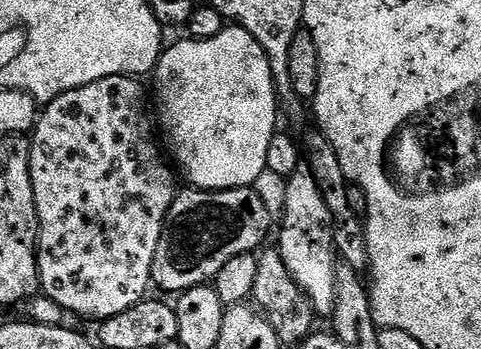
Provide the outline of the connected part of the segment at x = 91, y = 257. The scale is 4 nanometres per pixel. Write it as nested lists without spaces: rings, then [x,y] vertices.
[[[112,75],[106,79],[65,91],[59,97],[55,97],[50,103],[44,104],[43,110],[38,114],[36,124],[31,132],[33,140],[30,141],[29,152],[27,152],[29,176],[33,186],[39,228],[35,252],[35,272],[37,271],[38,277],[36,276],[36,278],[39,280],[40,290],[43,295],[45,291],[46,297],[51,302],[58,303],[63,310],[74,311],[77,315],[86,315],[87,318],[94,319],[94,321],[109,319],[113,315],[121,313],[123,309],[134,307],[146,298],[148,291],[145,290],[150,290],[153,277],[151,265],[155,261],[155,249],[159,245],[165,214],[175,194],[174,168],[167,162],[163,151],[163,156],[161,156],[161,151],[157,148],[156,141],[153,140],[153,127],[149,124],[148,113],[145,112],[145,95],[137,83],[140,82],[128,75]]]

